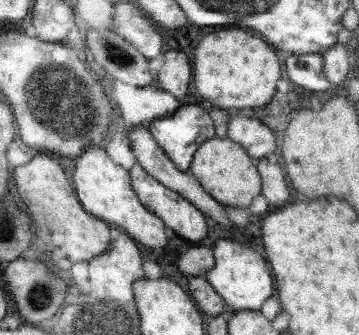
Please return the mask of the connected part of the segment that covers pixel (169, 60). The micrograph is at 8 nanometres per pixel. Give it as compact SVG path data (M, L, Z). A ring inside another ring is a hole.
M170 50L158 73L158 88L173 94L179 100L189 100L188 86L192 80L192 66L182 52ZM186 96L186 98L184 98Z

